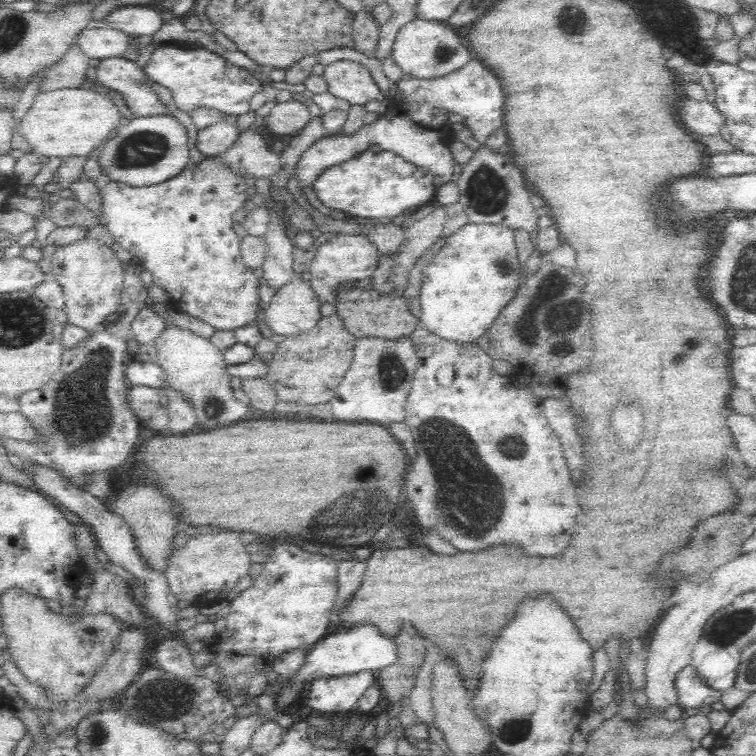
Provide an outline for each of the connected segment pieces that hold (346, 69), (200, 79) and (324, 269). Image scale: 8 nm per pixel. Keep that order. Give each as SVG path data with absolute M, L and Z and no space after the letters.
M342 59L326 65L322 76L330 94L351 105L377 104L383 98L371 72L357 60Z
M171 44L158 47L143 71L148 79L170 90L173 106L189 115L196 109L206 107L227 116L242 116L251 111L251 98L263 88L263 84L250 71L229 63L224 57L202 46L193 49L182 49Z
M340 234L324 237L318 243L317 253L309 264L312 278L339 283L352 283L354 280L371 278L378 268L378 256L374 243L366 235Z

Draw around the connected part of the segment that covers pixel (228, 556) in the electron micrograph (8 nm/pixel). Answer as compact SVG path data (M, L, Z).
M214 532L196 534L182 548L174 550L168 562L166 580L170 590L178 599L178 608L196 605L208 592L218 592L218 599L228 599L227 595L244 576L250 572L250 558L246 546L240 542L238 532Z

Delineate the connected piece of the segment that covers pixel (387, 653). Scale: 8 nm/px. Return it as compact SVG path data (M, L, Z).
M354 626L346 632L331 631L321 641L308 650L304 664L293 677L284 679L282 687L276 693L274 700L274 714L292 705L302 690L306 690L318 678L332 678L332 676L346 676L363 670L382 670L396 662L396 644L394 638L386 638L378 634L374 626Z

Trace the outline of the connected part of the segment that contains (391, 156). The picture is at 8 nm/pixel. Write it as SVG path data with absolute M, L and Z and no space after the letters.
M368 149L346 162L324 170L313 184L313 190L320 202L327 208L347 212L352 217L380 220L380 218L391 219L394 216L399 216L408 208L418 209L426 204L431 204L433 202L432 198L434 198L432 180L434 180L434 177L426 169L406 161L397 154L382 150L377 153Z

